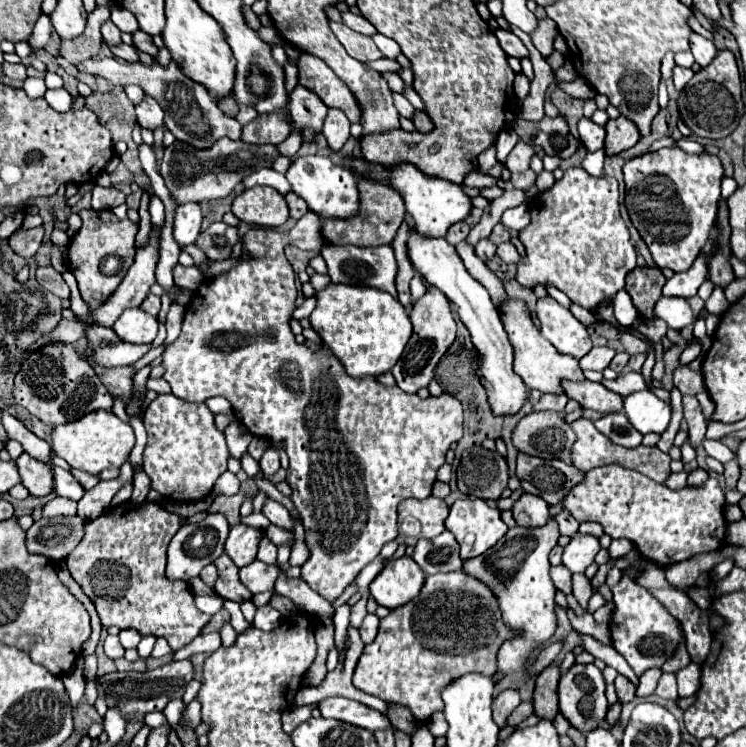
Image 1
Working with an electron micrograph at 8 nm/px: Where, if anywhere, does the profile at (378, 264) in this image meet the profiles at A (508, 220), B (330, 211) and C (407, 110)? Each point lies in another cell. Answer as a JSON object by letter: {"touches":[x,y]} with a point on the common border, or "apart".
{"A":"apart","B":"apart","C":"apart"}

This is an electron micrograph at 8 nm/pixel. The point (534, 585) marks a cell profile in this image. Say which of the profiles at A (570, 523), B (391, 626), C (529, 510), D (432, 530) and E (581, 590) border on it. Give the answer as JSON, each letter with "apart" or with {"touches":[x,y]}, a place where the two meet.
{"A":{"touches":[557,526]},"B":{"touches":[494,595]},"C":{"touches":[532,527]},"D":"apart","E":"apart"}

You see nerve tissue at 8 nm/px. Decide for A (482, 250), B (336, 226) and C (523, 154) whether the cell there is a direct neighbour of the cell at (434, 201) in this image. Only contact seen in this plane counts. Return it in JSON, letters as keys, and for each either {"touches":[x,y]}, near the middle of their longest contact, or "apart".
{"A":"apart","B":{"touches":[394,189]},"C":"apart"}

